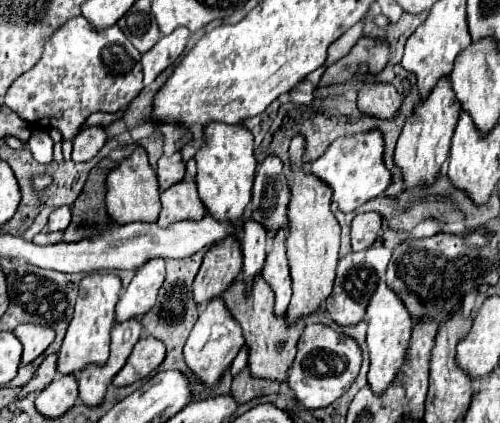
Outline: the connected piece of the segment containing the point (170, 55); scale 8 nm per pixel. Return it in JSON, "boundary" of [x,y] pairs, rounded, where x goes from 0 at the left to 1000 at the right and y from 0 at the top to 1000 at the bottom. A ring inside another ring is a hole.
{"boundary":[[[356,64],[348,78],[324,87],[296,125],[284,130],[284,163],[288,163],[288,201],[300,201],[336,154],[344,154],[356,130],[368,121],[376,102],[380,73]]]}

